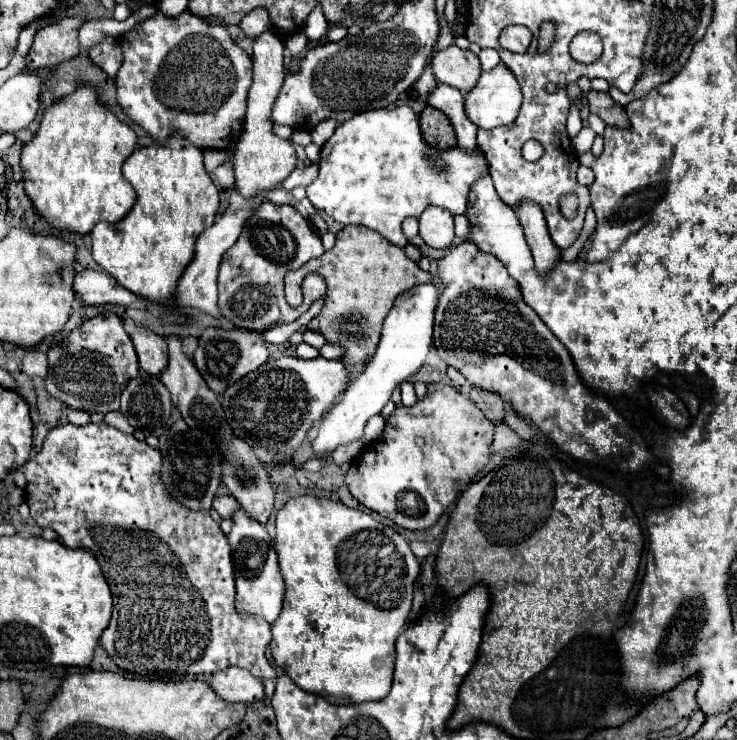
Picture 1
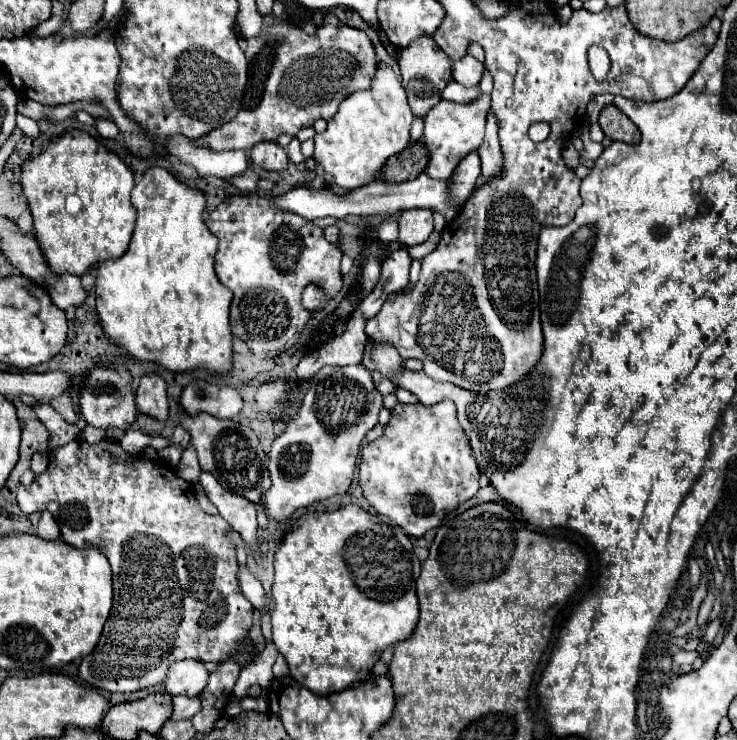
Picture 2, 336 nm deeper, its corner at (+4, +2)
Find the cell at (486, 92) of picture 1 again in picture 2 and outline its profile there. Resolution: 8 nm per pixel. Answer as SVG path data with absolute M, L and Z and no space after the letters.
M480 94L476 100L458 104L440 100L424 118L424 144L430 148L430 162L426 174L432 178L450 178L454 168L460 164L460 160L474 152L482 140L484 140L484 126L486 126L486 114L490 110L490 96Z

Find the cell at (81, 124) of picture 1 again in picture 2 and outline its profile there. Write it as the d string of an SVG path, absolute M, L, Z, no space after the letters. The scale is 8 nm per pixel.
M68 130L60 138L52 140L44 152L28 158L22 164L20 180L22 192L34 216L34 236L42 246L46 262L50 262L50 268L56 274L70 272L82 276L96 262L106 258L118 258L128 250L136 222L136 210L130 202L130 192L134 188L134 172L122 162L118 154L110 152L88 132Z

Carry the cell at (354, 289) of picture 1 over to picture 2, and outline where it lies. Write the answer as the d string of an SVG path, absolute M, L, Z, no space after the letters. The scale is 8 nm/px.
M308 284L302 292L302 304L308 312L314 312L314 310L320 310L324 304L328 302L328 296L324 294L324 288L322 286L316 286L316 284Z

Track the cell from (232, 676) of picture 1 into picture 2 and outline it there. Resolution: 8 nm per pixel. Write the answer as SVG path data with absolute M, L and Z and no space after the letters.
M184 660L170 666L164 686L166 686L166 692L170 694L182 694L182 696L194 698L194 696L200 696L202 690L208 686L208 678L210 678L210 672L204 668L204 662Z

